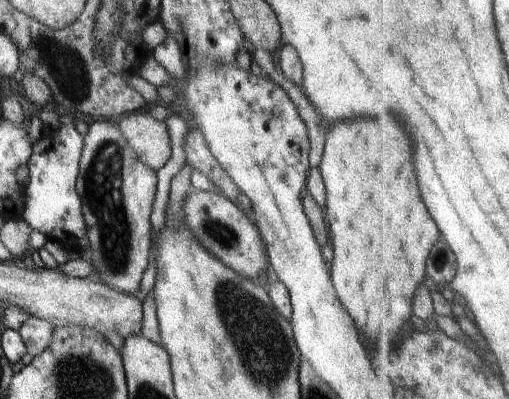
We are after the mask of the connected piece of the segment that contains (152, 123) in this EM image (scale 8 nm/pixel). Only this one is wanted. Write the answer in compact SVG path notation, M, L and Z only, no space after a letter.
M145 109L124 115L117 119L117 124L133 152L153 172L162 169L170 161L170 133L166 121L154 118Z

